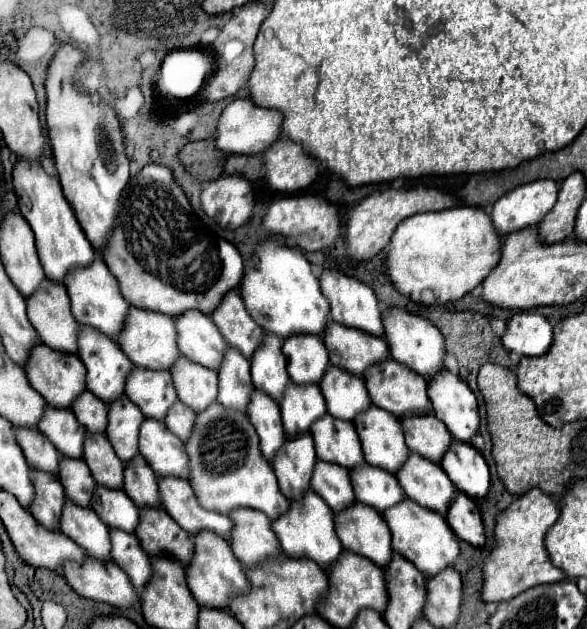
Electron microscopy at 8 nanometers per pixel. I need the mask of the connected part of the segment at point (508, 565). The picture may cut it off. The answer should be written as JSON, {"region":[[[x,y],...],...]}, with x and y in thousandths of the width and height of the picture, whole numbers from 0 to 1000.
{"region":[[[908,774],[905,781],[898,781],[894,787],[888,787],[884,793],[877,793],[850,822],[847,822],[847,838],[843,838],[843,873],[836,876],[836,882],[833,882],[833,889],[826,892],[826,898],[823,898],[823,914],[826,914],[826,930],[823,930],[823,952],[830,955],[830,959],[853,959],[853,955],[871,955],[877,946],[884,946],[884,943],[891,943],[891,940],[898,940],[898,936],[905,936],[905,933],[915,933],[915,930],[935,930],[935,927],[956,927],[956,924],[963,924],[963,921],[973,921],[973,917],[963,917],[963,911],[952,905],[952,901],[945,901],[942,895],[939,895],[939,889],[935,889],[935,882],[932,882],[932,870],[928,870],[928,851],[932,851],[932,844],[939,841],[939,835],[945,835],[945,828],[952,825],[952,806],[939,797],[939,790],[932,790],[922,777],[915,777],[915,774]]]}

